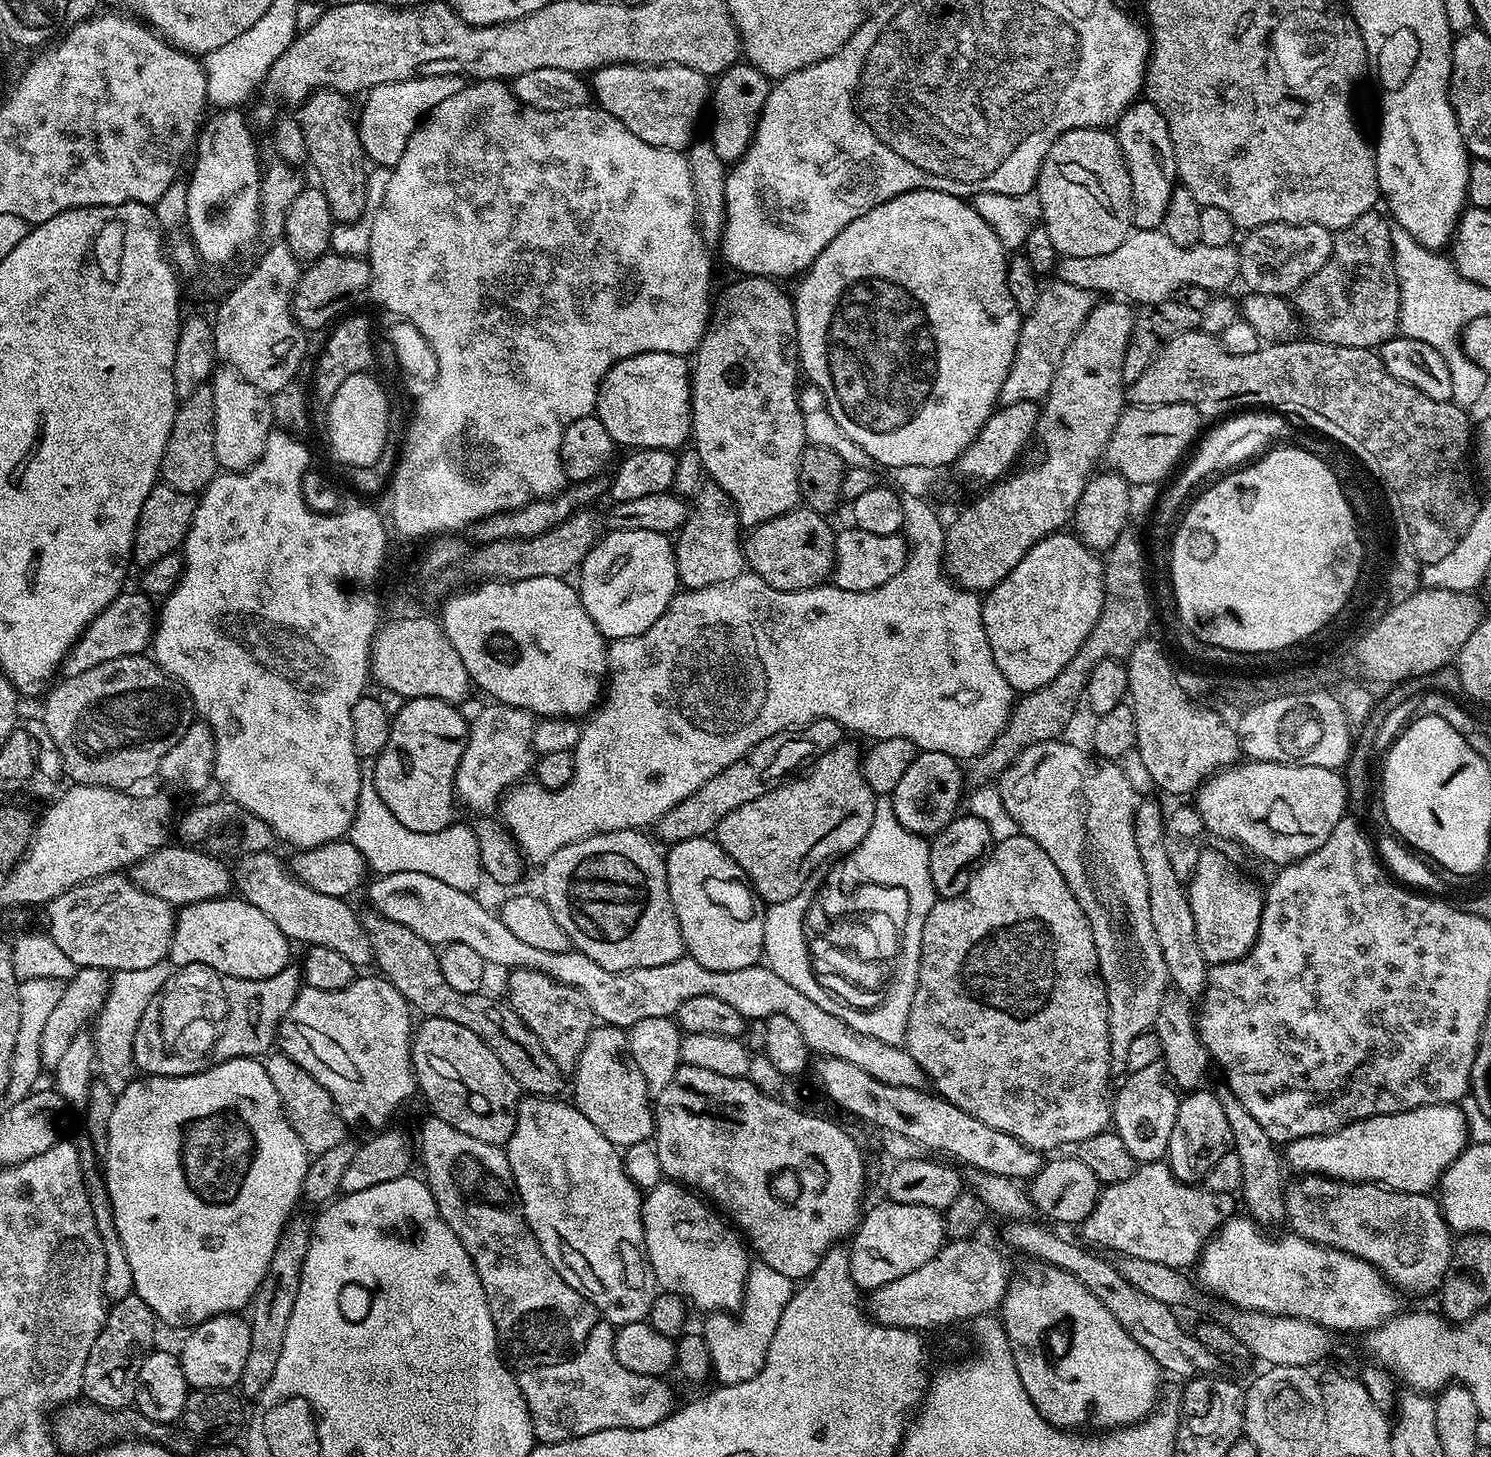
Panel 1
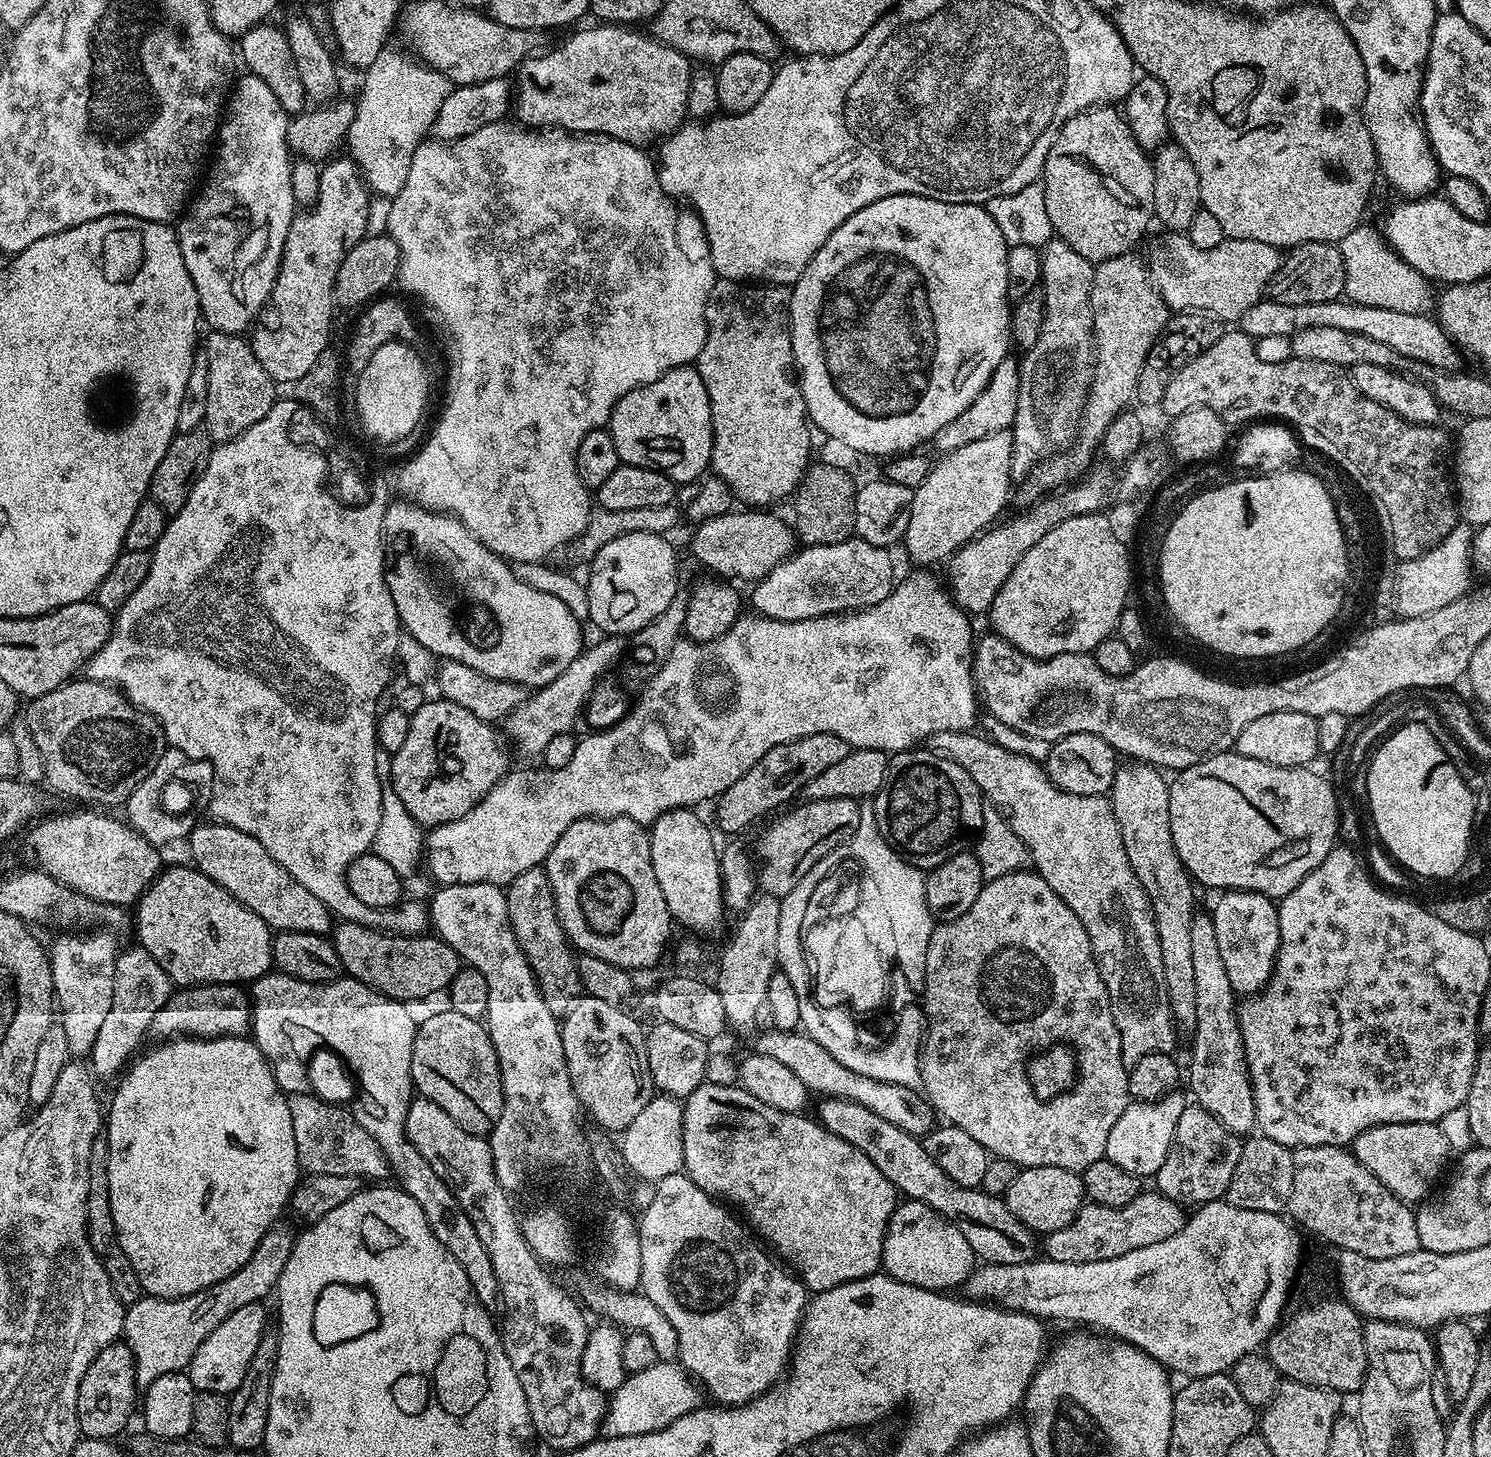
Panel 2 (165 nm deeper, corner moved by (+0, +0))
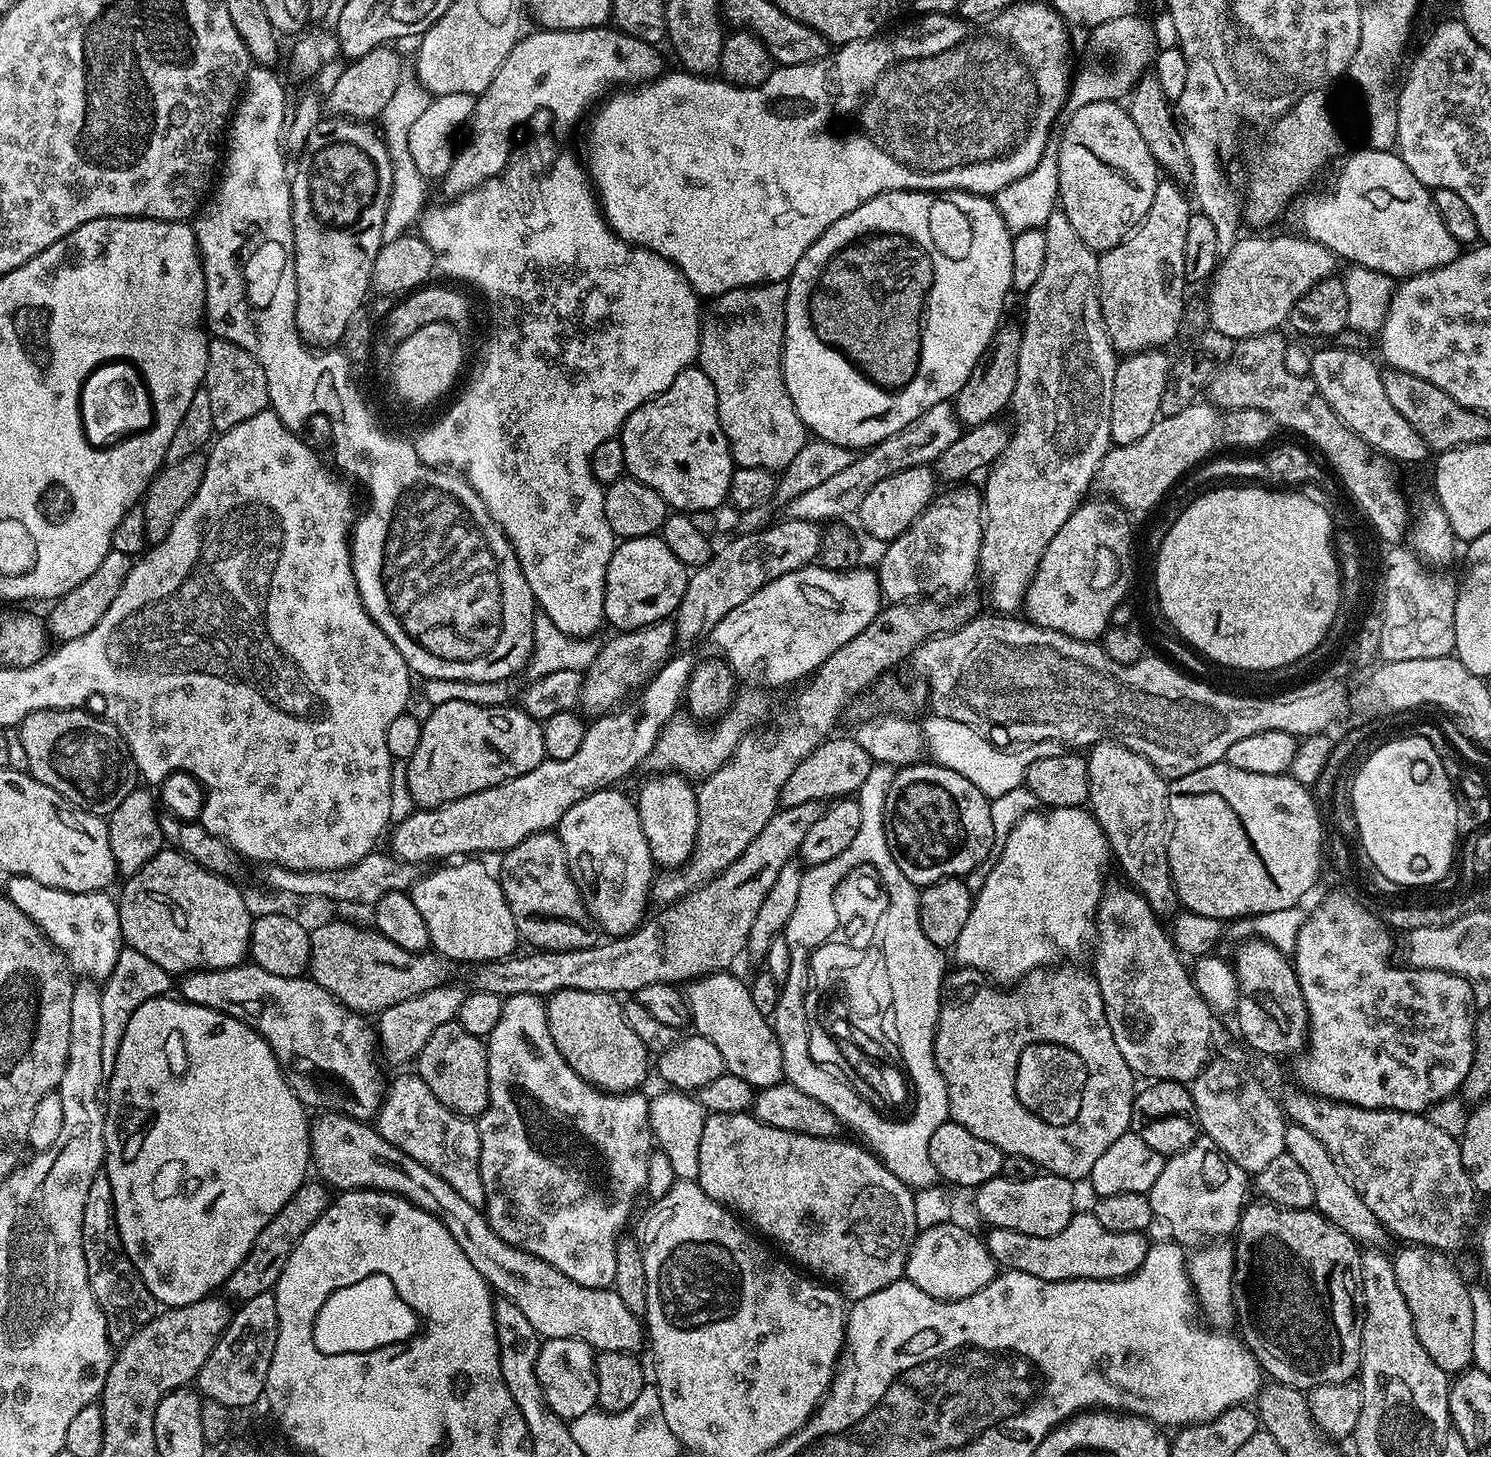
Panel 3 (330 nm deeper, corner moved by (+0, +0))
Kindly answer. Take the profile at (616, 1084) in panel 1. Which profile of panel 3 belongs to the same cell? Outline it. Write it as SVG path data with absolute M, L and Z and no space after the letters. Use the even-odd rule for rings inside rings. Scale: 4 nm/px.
M558 990L547 997L548 1025L550 1038L554 1038L554 1046L566 1058L566 1062L586 1082L590 1082L602 1092L634 1092L641 1087L640 1083L648 1076L648 1059L650 1053L642 1046L642 1038L630 1030L624 1017L624 1010L619 1000L611 992L591 992L590 990Z

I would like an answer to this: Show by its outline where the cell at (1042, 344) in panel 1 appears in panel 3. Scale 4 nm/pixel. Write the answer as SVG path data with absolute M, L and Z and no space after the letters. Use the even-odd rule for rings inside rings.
M951 403L930 406L910 426L906 426L898 434L886 438L871 448L861 451L850 467L826 482L821 482L815 490L806 490L806 494L798 494L786 505L786 516L789 520L810 520L813 522L840 522L851 514L859 513L862 498L870 490L870 486L882 482L882 478L890 478L890 474L898 474L902 470L910 470L914 466L931 465L954 442L958 442L962 425L956 417L955 407Z

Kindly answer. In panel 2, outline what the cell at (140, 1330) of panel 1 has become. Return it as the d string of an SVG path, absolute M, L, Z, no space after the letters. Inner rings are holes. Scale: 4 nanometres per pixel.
M117 1342L106 1346L90 1362L86 1374L82 1374L82 1382L78 1386L78 1406L76 1417L81 1437L90 1440L112 1440L128 1424L132 1416L132 1407L138 1404L138 1385L136 1383L136 1367L132 1352L127 1343Z

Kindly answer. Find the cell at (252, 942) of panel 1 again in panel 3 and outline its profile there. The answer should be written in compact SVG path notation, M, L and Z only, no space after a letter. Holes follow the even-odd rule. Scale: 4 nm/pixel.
M161 850L150 858L150 862L146 862L146 866L142 866L142 870L138 870L138 874L127 877L123 881L124 889L118 895L118 903L120 905L120 935L123 943L127 947L138 950L138 954L146 954L146 958L150 958L150 962L154 962L154 966L162 966L162 970L166 970L169 974L186 974L190 971L203 970L205 968L233 968L239 964L245 963L249 959L248 947L250 946L250 934L252 933L252 922L254 912L248 909L248 904L244 901L244 896L238 889L232 885L233 881L227 876L220 876L217 872L211 872L194 863L191 858L184 855L179 850Z

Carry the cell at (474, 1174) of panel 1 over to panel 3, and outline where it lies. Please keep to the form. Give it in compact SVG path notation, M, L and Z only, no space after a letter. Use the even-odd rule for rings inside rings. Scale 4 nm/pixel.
M419 1074L411 1075L400 1076L393 1084L391 1081L387 1085L384 1101L380 1104L380 1110L374 1117L376 1131L382 1134L382 1138L386 1138L386 1142L390 1142L394 1146L398 1146L398 1150L410 1154L410 1158L414 1158L414 1162L422 1162L422 1166L426 1166L426 1170L434 1170L434 1174L438 1174L438 1178L442 1178L442 1182L450 1182L450 1186L454 1186L454 1190L458 1190L458 1194L462 1194L462 1198L466 1198L466 1202L470 1202L470 1206L483 1209L486 1190L482 1186L480 1130L477 1121L467 1116L460 1116L442 1102L438 1102L438 1098L434 1098L434 1090L430 1090L430 1086L426 1086L426 1082L422 1082Z

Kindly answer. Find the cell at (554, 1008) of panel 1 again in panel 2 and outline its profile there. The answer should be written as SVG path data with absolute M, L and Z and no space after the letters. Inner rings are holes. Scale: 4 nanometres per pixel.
M538 867L518 874L518 878L506 886L506 895L514 938L518 938L518 946L522 946L522 954L526 954L530 962L530 970L542 990L542 998L546 998L546 1006L550 1006L557 1018L563 1017L572 1003L580 999L582 989L576 965L578 956L556 913L556 899L548 873L543 867Z

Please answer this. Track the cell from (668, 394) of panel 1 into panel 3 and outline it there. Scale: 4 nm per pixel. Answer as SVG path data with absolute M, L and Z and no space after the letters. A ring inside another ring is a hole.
M699 366L684 368L665 392L638 406L638 410L626 418L618 439L622 442L622 454L626 454L627 475L650 486L650 490L658 490L669 509L680 514L694 511L715 513L719 504L727 501L734 467L732 451L718 422L718 398L714 394L714 382L706 378Z

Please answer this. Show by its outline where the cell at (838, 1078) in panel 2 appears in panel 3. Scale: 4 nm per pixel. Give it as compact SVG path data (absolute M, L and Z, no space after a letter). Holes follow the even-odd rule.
M731 971L712 972L708 976L698 976L686 988L688 1009L692 1015L690 1024L695 1035L706 1038L706 1042L714 1042L718 1054L722 1054L722 1062L727 1075L742 1078L753 1090L769 1088L784 1080L784 1063L782 1062L782 1046L776 1037L776 1029L769 1017L758 1014L754 1001L750 998L750 987Z

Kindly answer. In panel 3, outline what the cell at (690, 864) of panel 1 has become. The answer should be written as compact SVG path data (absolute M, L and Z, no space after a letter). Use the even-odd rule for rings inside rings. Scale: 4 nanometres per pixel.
M661 772L659 774L649 775L649 780L645 782L640 788L640 793L635 793L634 799L636 802L636 809L638 810L638 822L642 822L642 834L646 834L646 846L650 846L650 854L652 855L653 861L661 869L671 870L673 868L680 867L692 856L692 851L696 845L696 835L698 834L698 802L696 801L696 788L694 787L693 781L689 777L682 776L678 772Z

